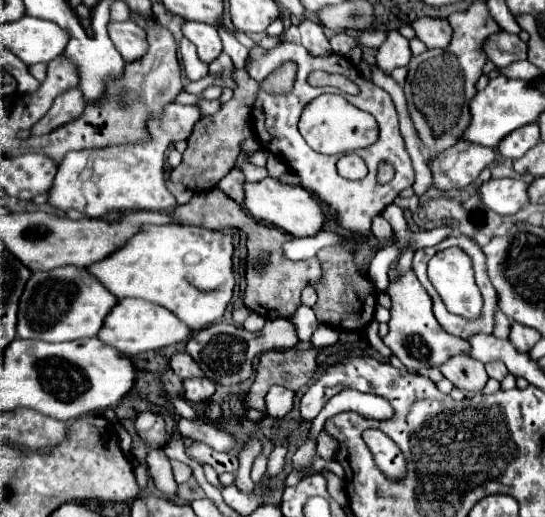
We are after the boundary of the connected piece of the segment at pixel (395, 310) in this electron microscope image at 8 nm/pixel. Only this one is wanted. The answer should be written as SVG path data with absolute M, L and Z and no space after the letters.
M414 271L404 273L396 283L390 283L390 287L386 291L392 299L392 309L390 309L392 317L388 321L390 331L384 337L384 343L402 361L404 367L414 369L414 371L426 371L430 367L440 367L450 357L466 351L466 339L450 335L434 319L434 313L430 309L430 297L428 297L426 289L420 285L420 281L416 279Z

